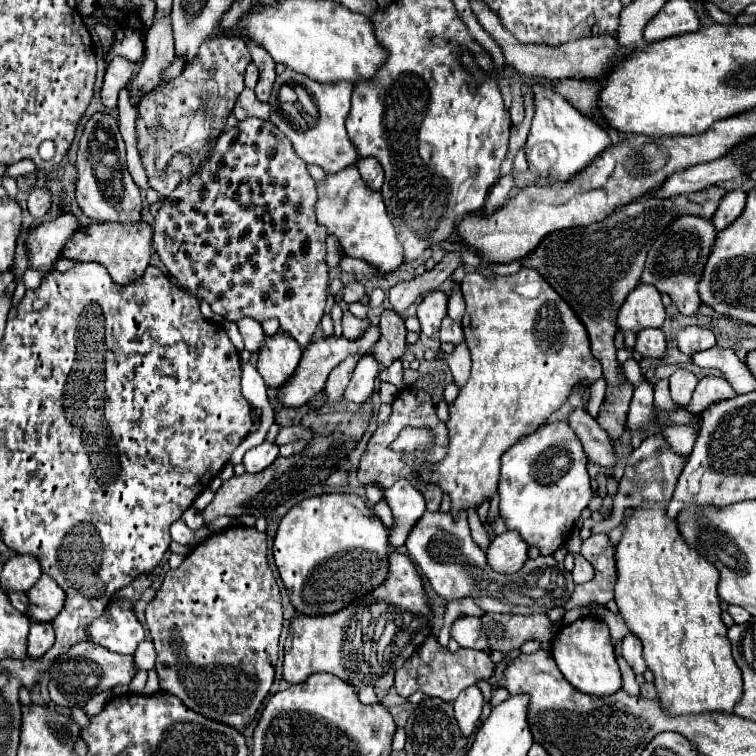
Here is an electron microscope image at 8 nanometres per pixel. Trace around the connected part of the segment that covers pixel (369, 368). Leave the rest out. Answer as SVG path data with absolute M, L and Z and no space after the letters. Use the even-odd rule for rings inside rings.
M371 354L365 356L365 360L357 364L349 386L345 388L345 400L355 402L355 404L363 404L365 400L369 400L373 394L373 382L375 382L377 372L379 372L377 360Z

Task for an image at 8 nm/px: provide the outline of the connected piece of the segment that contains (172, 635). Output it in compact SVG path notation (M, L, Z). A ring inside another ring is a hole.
M229 526L223 532L215 532L209 538L201 540L183 560L183 564L175 570L169 570L157 596L147 604L147 626L157 650L157 662L155 662L155 672L159 676L159 686L161 690L177 696L187 708L195 710L201 716L207 716L209 720L221 722L221 724L229 724L231 728L239 728L243 730L245 726L249 726L263 702L263 698L267 696L271 684L273 684L273 676L275 676L275 664L277 664L277 644L279 644L279 634L281 634L281 626L283 626L283 606L281 606L281 594L279 594L279 586L275 582L275 576L267 564L267 536L265 532L257 532L255 528L243 528L243 526Z

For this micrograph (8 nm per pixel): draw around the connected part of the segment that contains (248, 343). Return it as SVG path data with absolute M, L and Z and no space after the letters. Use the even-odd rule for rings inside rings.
M241 318L241 320L237 322L237 328L239 328L241 336L243 336L245 350L257 352L257 350L259 350L259 344L261 344L263 338L265 338L265 332L263 332L261 324L255 322L253 318Z

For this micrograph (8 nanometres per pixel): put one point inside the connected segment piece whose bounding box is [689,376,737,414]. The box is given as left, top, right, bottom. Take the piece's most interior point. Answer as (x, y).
(709, 390)

